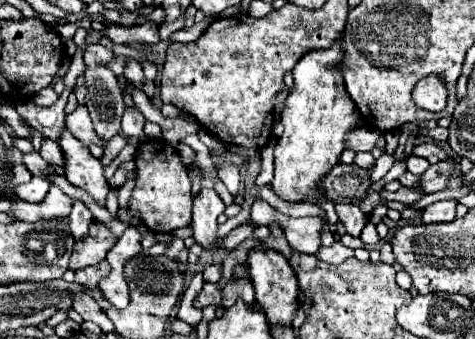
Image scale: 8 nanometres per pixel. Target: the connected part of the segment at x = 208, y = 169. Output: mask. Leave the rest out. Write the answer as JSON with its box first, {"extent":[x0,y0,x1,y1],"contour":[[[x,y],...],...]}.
{"extent":[180,135,218,188],"contour":[[[188,135],[180,142],[190,146],[197,153],[196,165],[201,170],[203,178],[201,187],[214,188],[215,181],[218,179],[218,174],[210,158],[209,148],[200,141],[197,135]]]}

